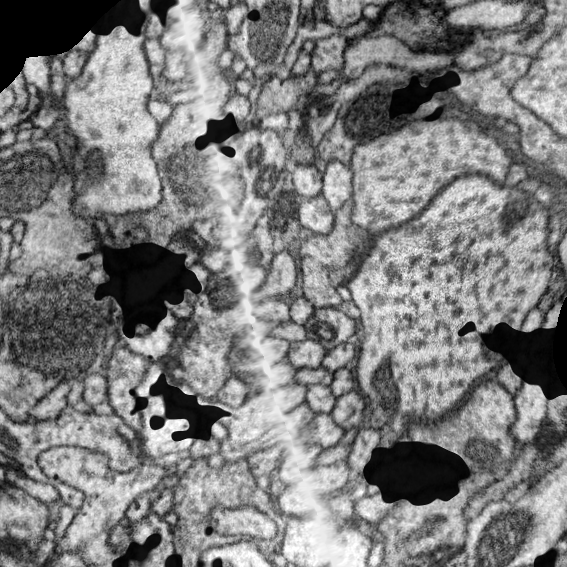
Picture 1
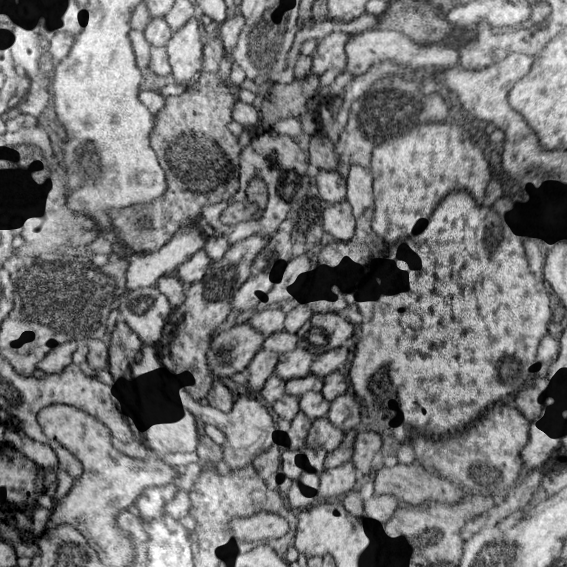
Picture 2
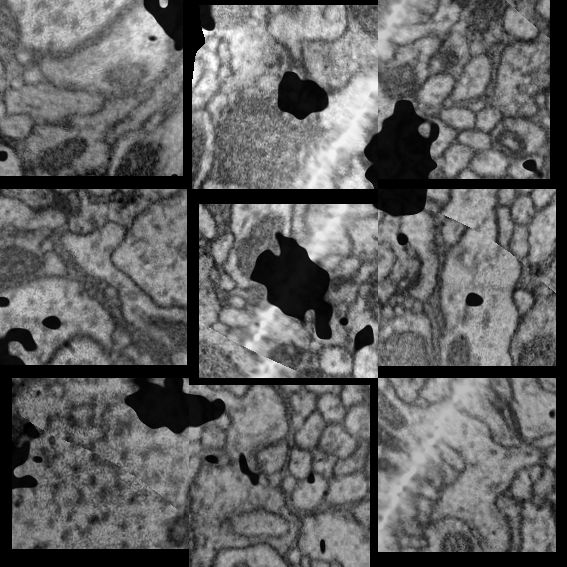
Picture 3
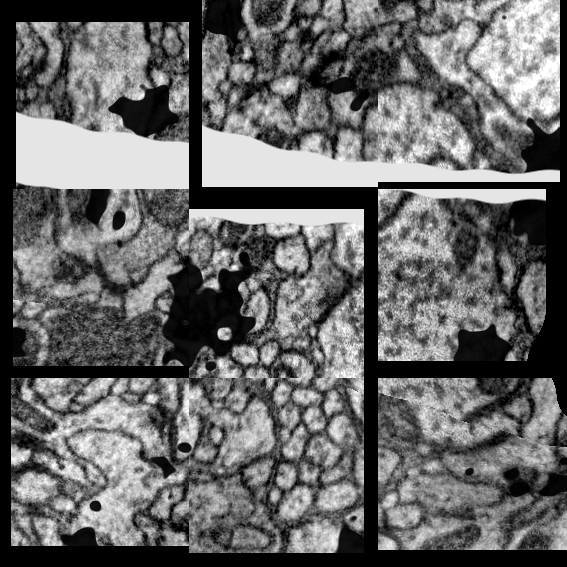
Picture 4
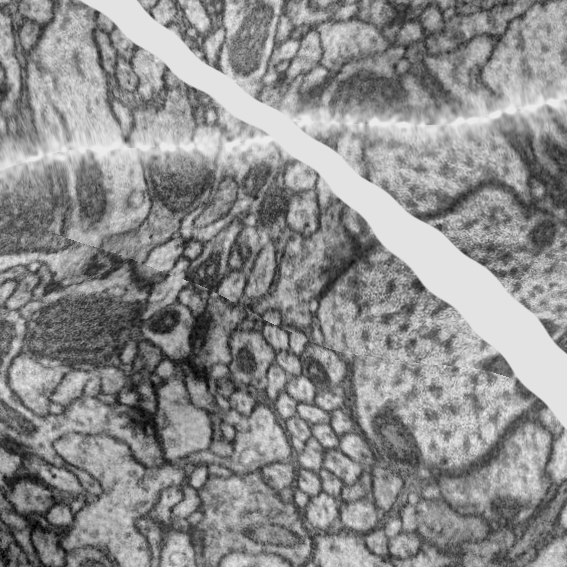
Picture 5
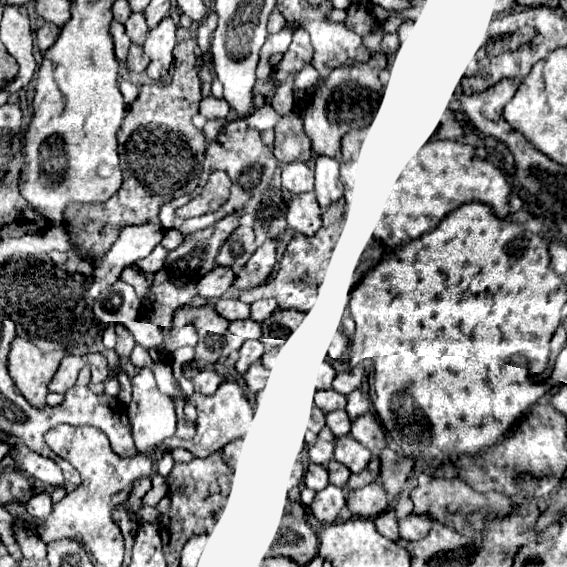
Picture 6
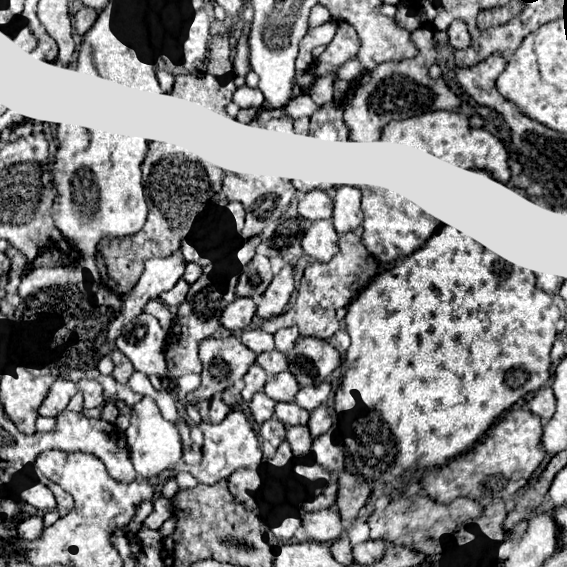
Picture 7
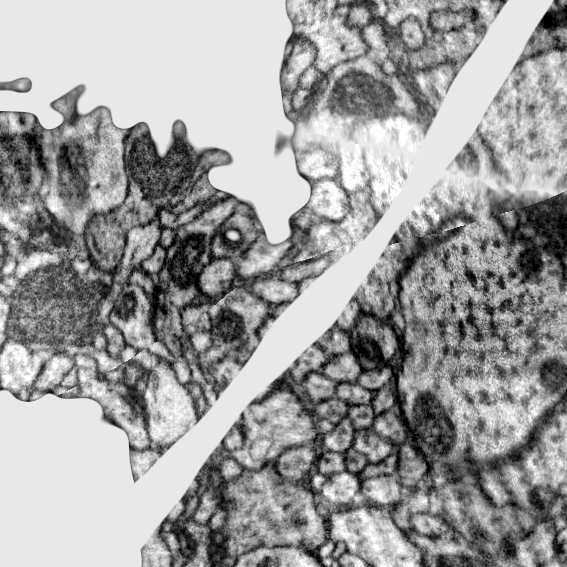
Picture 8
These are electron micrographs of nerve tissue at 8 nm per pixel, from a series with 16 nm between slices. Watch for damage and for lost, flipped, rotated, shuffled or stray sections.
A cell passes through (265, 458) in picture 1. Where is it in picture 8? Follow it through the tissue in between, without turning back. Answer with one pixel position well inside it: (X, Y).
(296, 463)

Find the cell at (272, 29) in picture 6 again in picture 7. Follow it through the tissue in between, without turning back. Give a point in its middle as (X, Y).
(319, 15)

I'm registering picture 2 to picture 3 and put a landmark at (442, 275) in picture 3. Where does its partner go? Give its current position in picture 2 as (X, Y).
(55, 88)

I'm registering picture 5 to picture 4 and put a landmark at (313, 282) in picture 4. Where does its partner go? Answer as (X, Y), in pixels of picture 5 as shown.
(319, 246)

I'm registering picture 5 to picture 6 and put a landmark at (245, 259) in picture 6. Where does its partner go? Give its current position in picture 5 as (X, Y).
(252, 262)

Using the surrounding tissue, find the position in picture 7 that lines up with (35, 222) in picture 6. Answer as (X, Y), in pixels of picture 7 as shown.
(69, 254)

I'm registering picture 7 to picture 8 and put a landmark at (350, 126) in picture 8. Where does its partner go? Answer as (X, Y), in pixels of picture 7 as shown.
(384, 124)

